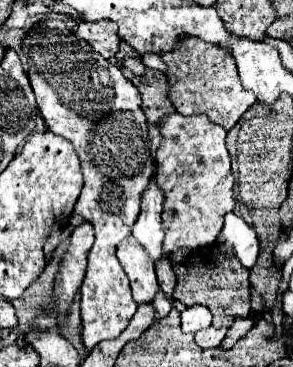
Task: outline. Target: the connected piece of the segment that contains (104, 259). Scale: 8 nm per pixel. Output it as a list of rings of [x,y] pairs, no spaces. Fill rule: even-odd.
[[[44,20],[36,28],[32,28],[30,34],[24,38],[24,54],[28,56],[30,64],[30,84],[34,88],[38,108],[46,120],[48,130],[70,140],[82,162],[84,188],[74,206],[74,214],[82,214],[96,232],[94,246],[88,254],[86,278],[80,288],[82,342],[88,350],[92,350],[94,344],[102,340],[118,338],[126,330],[138,308],[130,292],[130,280],[116,258],[116,246],[132,234],[132,226],[140,214],[140,194],[148,186],[154,172],[154,160],[148,146],[148,122],[142,110],[140,92],[134,90],[130,80],[126,80],[124,74],[120,74],[120,70],[116,70],[110,60],[104,60],[100,54],[92,52],[92,46],[88,46],[88,42],[76,38],[62,20]]]

